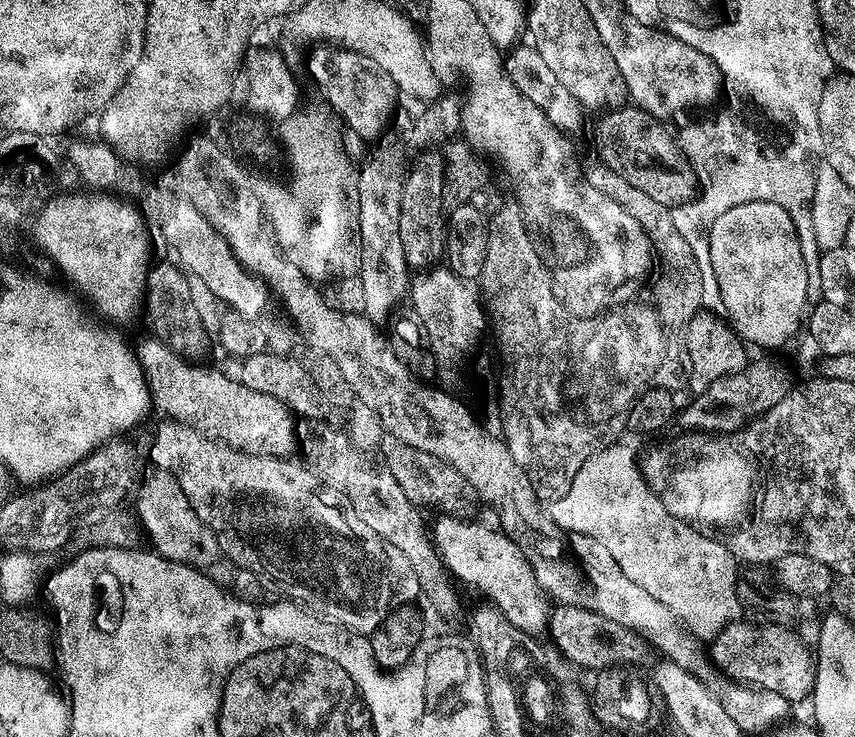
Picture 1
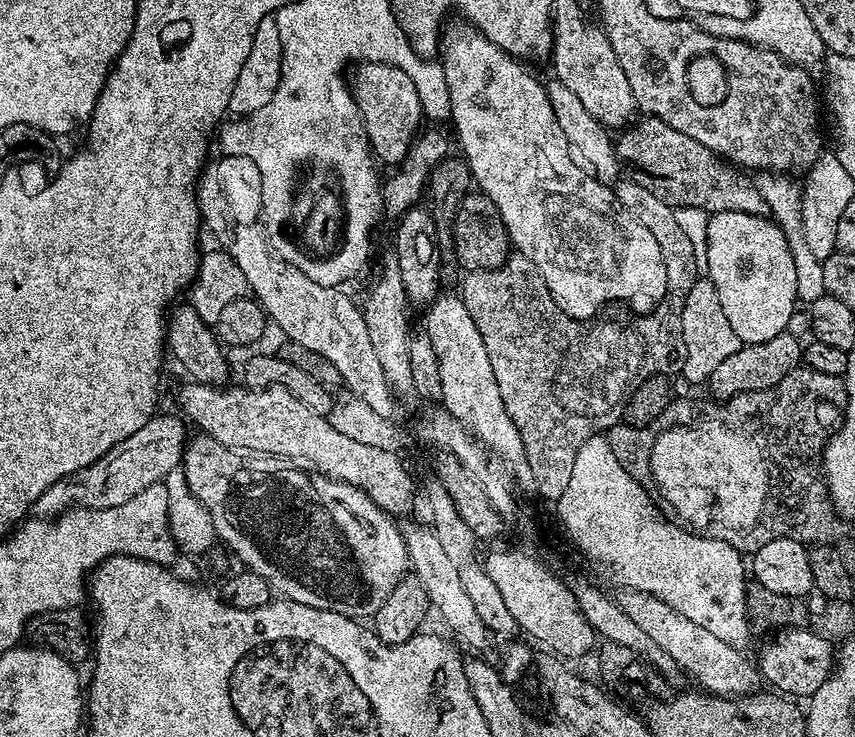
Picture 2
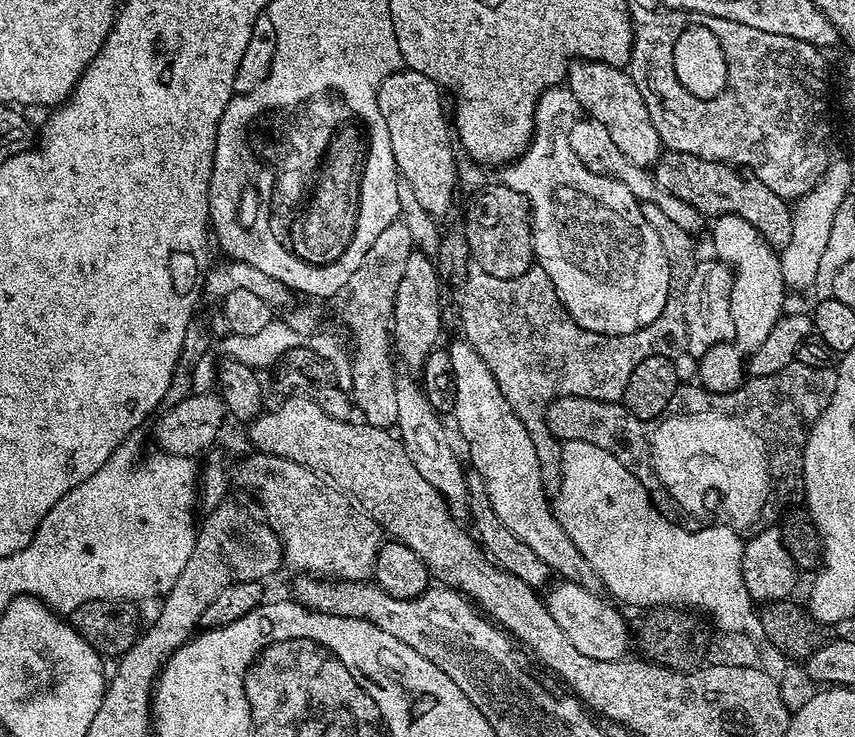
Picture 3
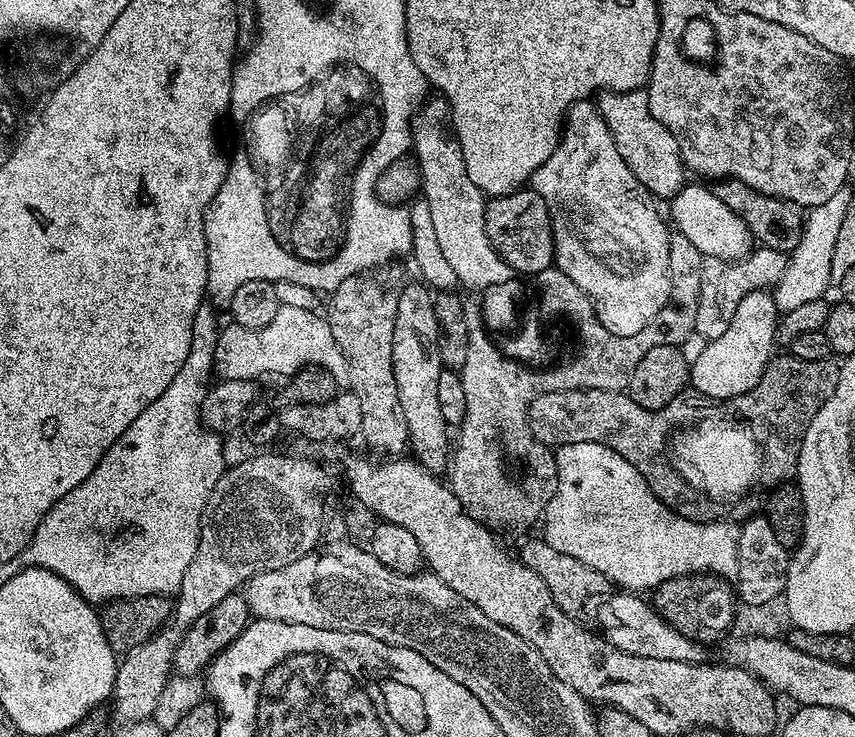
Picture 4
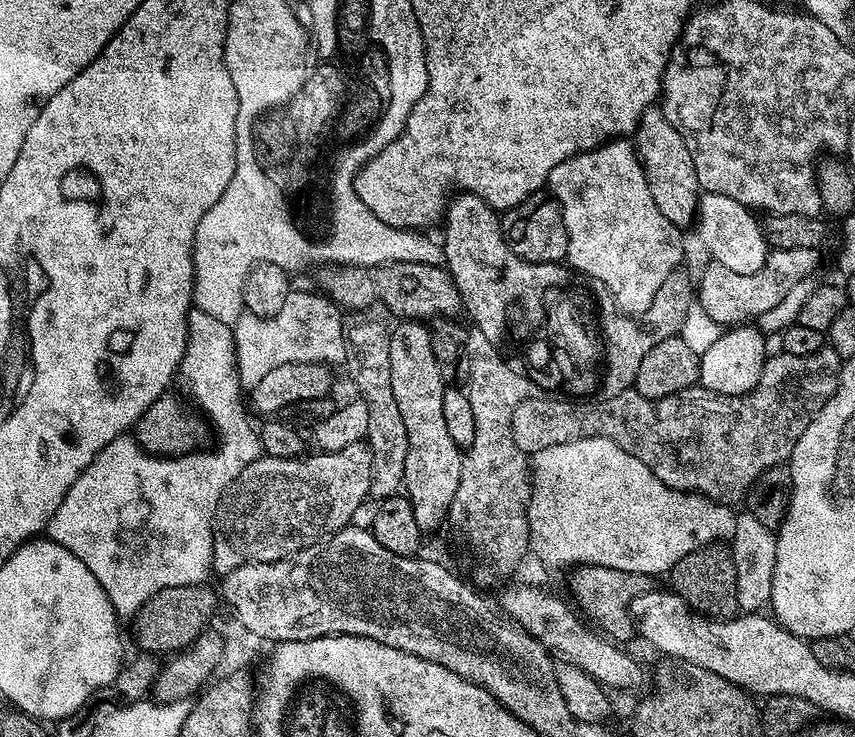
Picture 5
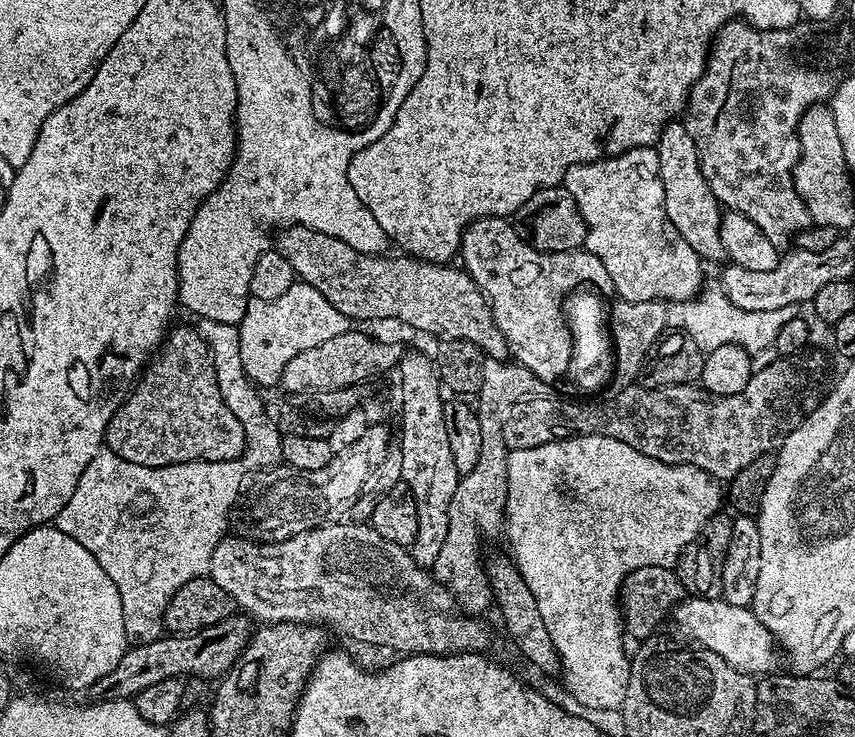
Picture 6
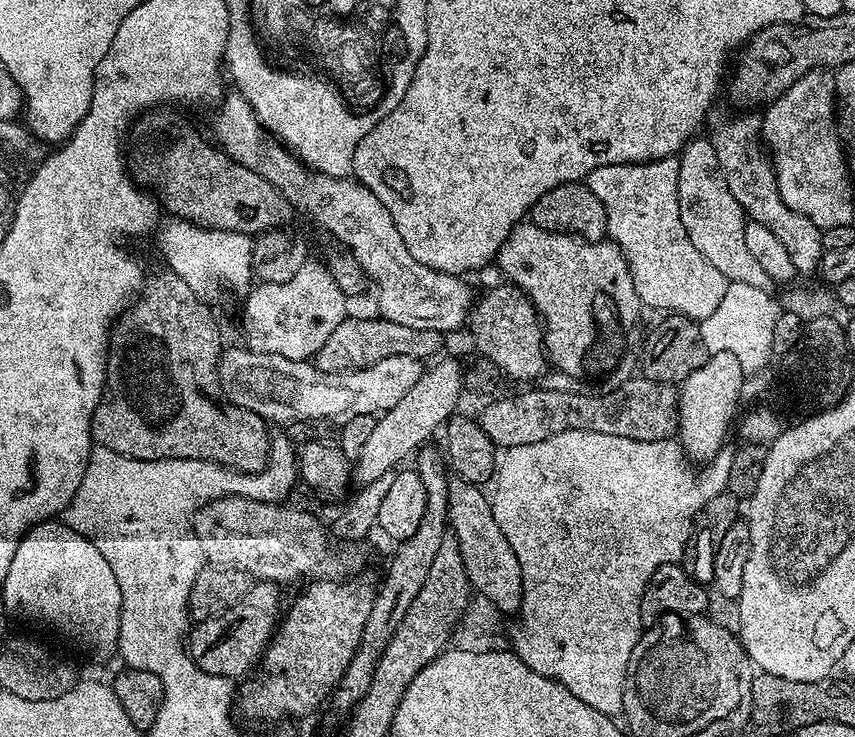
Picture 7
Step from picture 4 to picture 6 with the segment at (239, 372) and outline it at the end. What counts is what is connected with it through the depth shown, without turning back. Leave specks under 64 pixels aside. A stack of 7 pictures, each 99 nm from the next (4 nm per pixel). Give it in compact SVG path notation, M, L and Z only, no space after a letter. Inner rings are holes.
M298 280L278 299L249 297L246 314L238 327L239 349L248 379L259 387L275 387L279 383L280 372L291 358L349 331L350 321L348 316L335 310L333 304L318 290Z

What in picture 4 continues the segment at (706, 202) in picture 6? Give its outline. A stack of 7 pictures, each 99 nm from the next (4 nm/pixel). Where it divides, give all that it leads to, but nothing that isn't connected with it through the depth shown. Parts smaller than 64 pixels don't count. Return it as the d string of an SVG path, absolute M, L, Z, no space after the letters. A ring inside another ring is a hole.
M647 91L601 92L595 105L612 132L614 146L618 146L622 162L630 166L630 174L634 174L634 178L638 178L638 182L653 197L675 196L686 183L684 159L680 157L680 147L674 134L670 134L670 130L666 130L666 126L650 114Z

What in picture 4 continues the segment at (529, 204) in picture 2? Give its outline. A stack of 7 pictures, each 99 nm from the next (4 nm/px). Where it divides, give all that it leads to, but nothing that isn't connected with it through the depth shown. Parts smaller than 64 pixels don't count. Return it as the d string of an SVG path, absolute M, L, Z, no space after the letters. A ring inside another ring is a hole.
M591 99L580 100L568 109L566 119L562 125L562 139L557 144L554 154L550 154L550 158L546 158L546 162L542 162L542 166L538 166L538 170L533 174L530 181L530 188L531 191L542 194L542 198L550 210L555 267L560 268L562 274L566 274L566 278L570 278L576 286L582 289L585 297L594 307L597 320L610 330L611 333L614 333L616 336L633 336L638 334L640 325L648 324L650 318L654 318L654 314L658 314L658 310L662 310L665 304L668 303L668 291L670 290L670 282L668 281L670 246L668 245L668 238L670 228L666 220L666 225L664 225L664 220L660 217L659 210L652 205L654 203L653 197L638 182L638 178L634 178L634 174L630 174L630 166L626 166L626 162L622 162L622 154L618 154L618 146L614 146L612 132L606 126L602 114Z

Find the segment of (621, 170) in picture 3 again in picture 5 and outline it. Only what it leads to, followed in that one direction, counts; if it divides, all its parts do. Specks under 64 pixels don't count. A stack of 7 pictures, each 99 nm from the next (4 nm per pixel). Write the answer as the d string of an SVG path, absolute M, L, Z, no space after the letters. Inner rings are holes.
M704 192L700 197L694 228L700 231L700 242L715 263L733 271L734 274L754 274L765 265L770 251L761 221L755 218L757 219L753 209L742 206L742 202L726 198L726 194Z

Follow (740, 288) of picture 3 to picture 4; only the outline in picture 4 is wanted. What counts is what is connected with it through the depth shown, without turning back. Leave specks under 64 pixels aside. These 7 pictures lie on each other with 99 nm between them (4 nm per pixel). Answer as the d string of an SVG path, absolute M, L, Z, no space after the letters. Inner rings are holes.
M761 290L746 294L730 318L730 326L718 338L705 343L702 354L691 361L690 384L701 397L709 401L732 399L758 386L768 363L774 356L772 347L777 347L776 326L778 313L776 298L771 291Z

